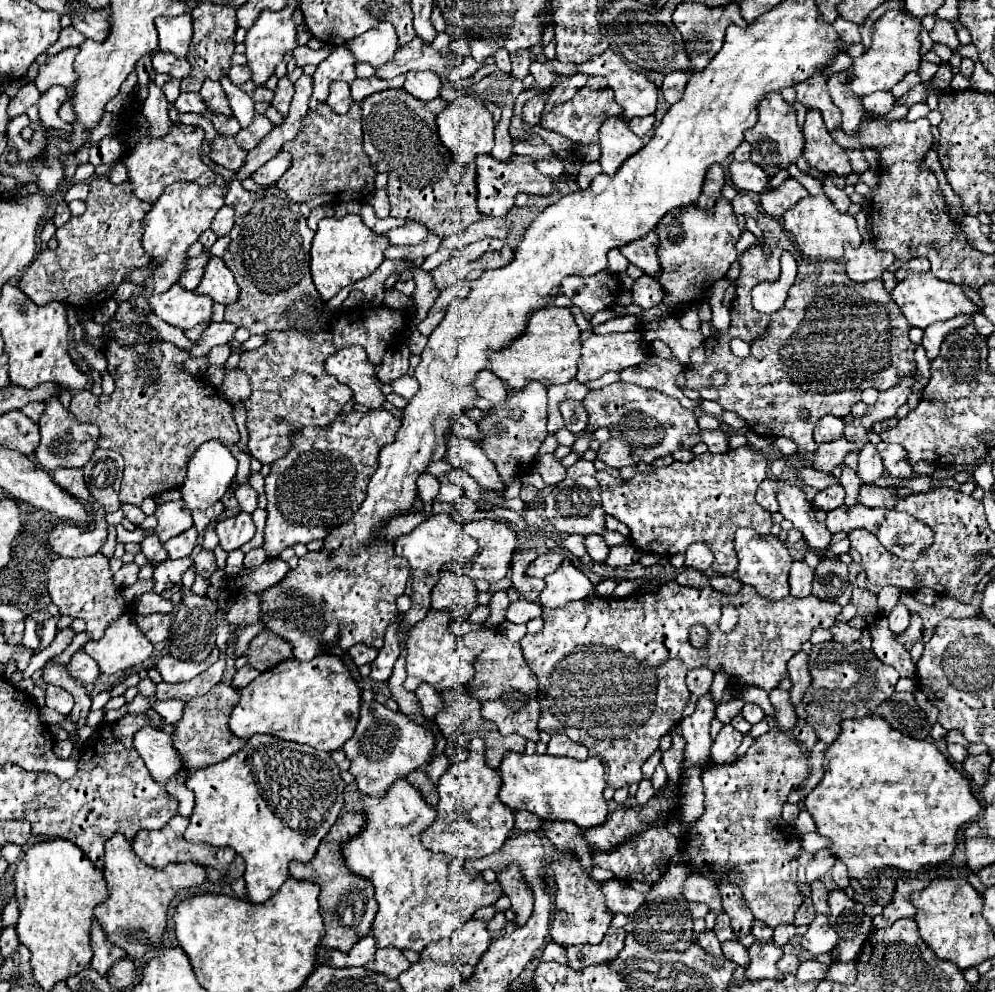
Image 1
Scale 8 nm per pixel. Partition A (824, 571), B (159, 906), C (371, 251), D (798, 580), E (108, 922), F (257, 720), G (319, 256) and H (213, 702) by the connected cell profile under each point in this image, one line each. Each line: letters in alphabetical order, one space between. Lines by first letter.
A
B E
C G
D
F
H

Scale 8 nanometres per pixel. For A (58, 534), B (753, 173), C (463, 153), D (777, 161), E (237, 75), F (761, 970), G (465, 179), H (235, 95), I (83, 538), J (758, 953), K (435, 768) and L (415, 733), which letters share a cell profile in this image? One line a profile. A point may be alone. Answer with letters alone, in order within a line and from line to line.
A I
B
C
D
E
F J
G
H
K
L

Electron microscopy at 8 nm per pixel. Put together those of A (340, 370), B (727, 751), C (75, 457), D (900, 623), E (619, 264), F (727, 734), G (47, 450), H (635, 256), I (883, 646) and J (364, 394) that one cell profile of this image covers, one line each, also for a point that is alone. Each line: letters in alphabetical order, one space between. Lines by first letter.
A J
B F
C G
D
E
H
I

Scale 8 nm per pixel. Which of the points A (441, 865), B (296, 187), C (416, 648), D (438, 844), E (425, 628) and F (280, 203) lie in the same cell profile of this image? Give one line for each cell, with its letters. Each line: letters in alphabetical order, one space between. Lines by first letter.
A
B
C E
D
F

